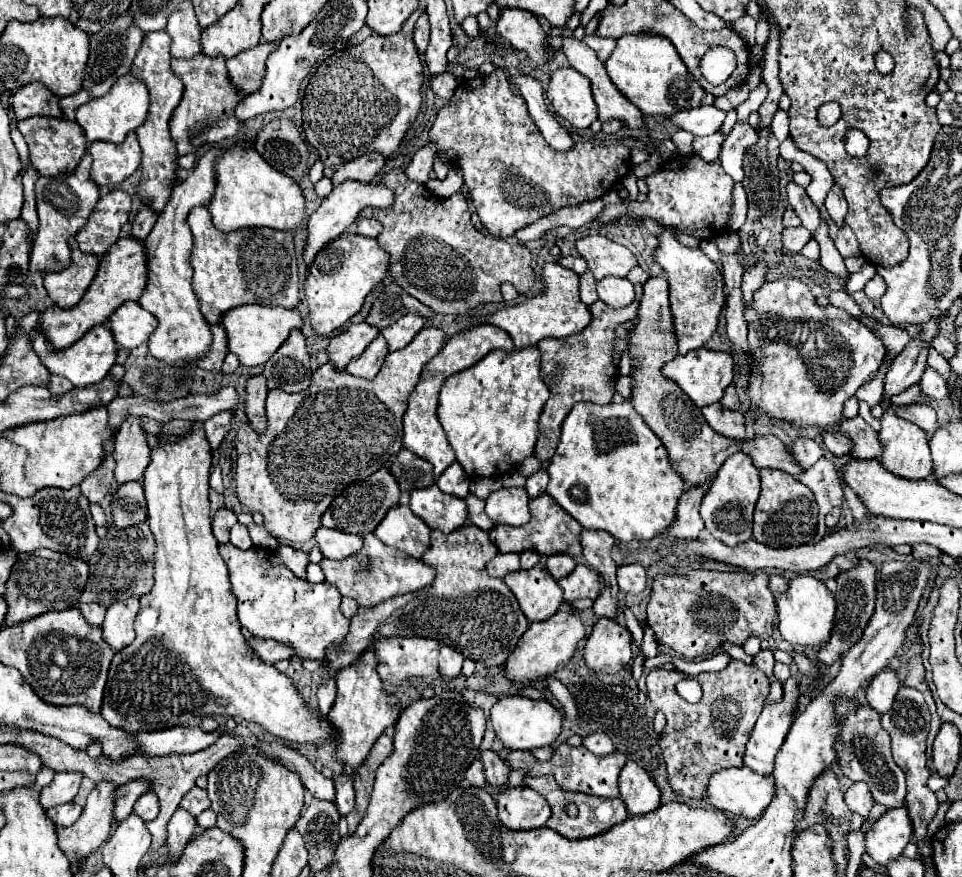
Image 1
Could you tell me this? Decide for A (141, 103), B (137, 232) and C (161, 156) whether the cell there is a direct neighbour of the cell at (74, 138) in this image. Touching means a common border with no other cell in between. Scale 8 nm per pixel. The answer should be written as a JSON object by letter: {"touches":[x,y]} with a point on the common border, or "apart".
{"A":{"touches":[82,131]},"B":"apart","C":"apart"}

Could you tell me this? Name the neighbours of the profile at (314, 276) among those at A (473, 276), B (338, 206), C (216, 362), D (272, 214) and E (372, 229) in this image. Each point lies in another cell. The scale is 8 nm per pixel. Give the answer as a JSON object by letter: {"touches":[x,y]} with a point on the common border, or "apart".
{"A":{"touches":[386,253]},"B":{"touches":[324,246]},"C":"apart","D":"apart","E":{"touches":[365,237]}}

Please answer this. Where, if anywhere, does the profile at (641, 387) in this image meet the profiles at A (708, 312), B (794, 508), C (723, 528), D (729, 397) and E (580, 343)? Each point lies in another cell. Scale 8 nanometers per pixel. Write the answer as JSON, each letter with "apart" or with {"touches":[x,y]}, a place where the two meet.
{"A":{"touches":[671,313]},"B":{"touches":[779,470]},"C":{"touches":[732,454]},"D":"apart","E":{"touches":[638,303]}}

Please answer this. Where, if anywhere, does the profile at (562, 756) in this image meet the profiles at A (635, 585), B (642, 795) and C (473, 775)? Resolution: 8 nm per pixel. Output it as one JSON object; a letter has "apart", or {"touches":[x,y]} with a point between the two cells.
{"A":"apart","B":{"touches":[618,778]},"C":"apart"}

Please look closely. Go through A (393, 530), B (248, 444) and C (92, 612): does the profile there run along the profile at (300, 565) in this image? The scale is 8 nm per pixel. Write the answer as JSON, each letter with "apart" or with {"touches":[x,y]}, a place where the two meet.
{"A":"apart","B":{"touches":[290,544]},"C":"apart"}

